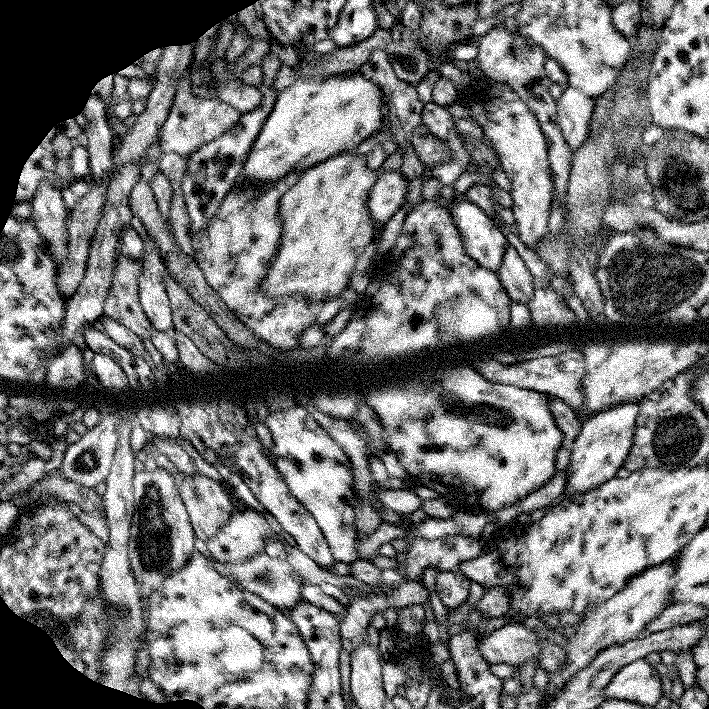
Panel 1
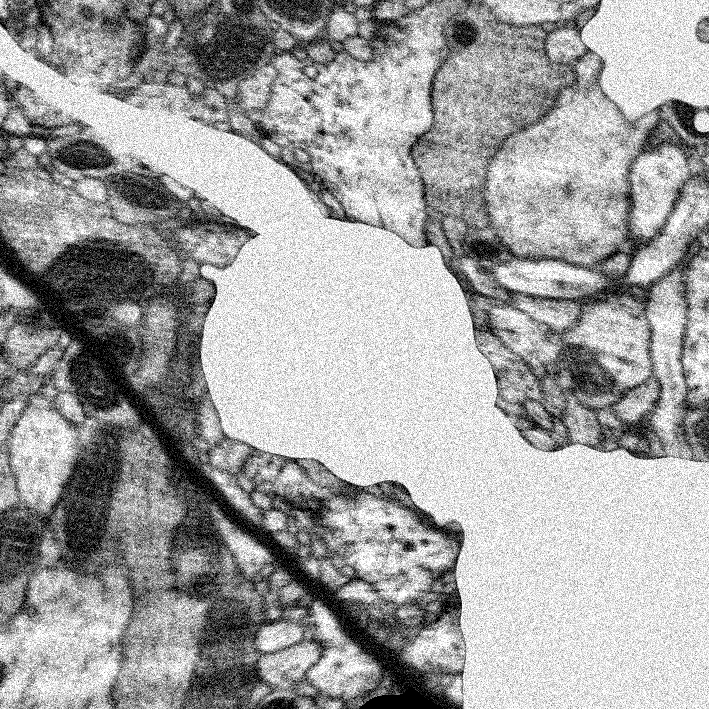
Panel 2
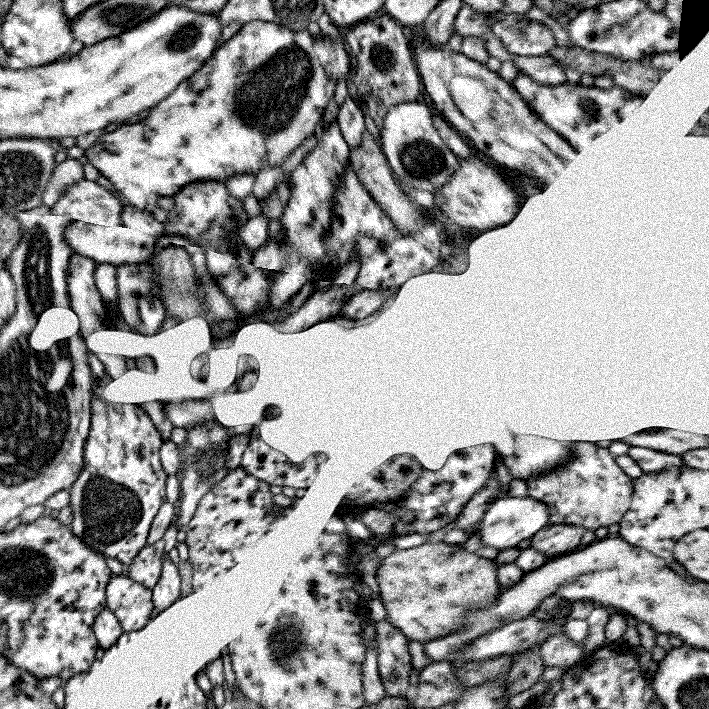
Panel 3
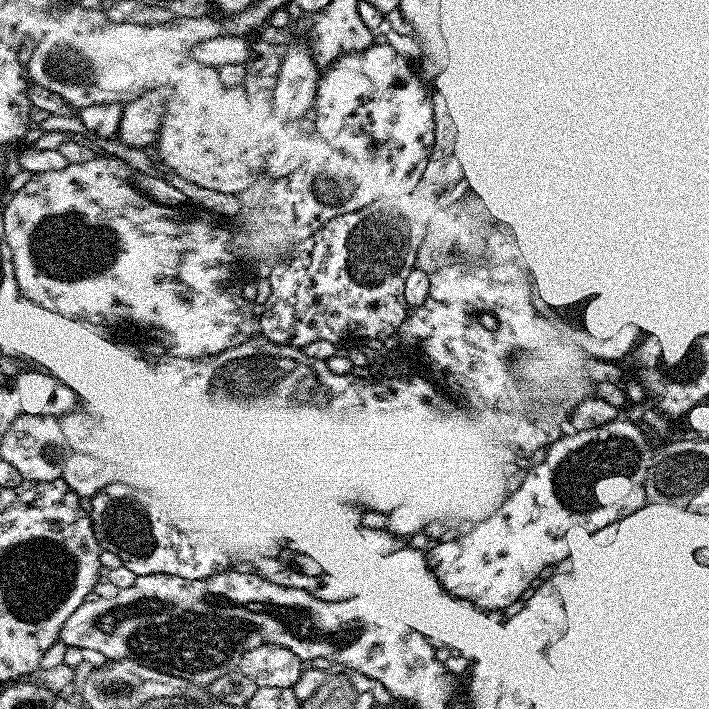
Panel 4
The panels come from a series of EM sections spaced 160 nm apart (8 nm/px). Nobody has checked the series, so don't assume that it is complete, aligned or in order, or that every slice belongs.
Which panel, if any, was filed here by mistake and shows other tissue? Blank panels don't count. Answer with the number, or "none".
2

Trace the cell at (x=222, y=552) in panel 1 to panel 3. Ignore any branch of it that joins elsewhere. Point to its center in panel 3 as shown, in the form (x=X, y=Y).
(x=95, y=320)

